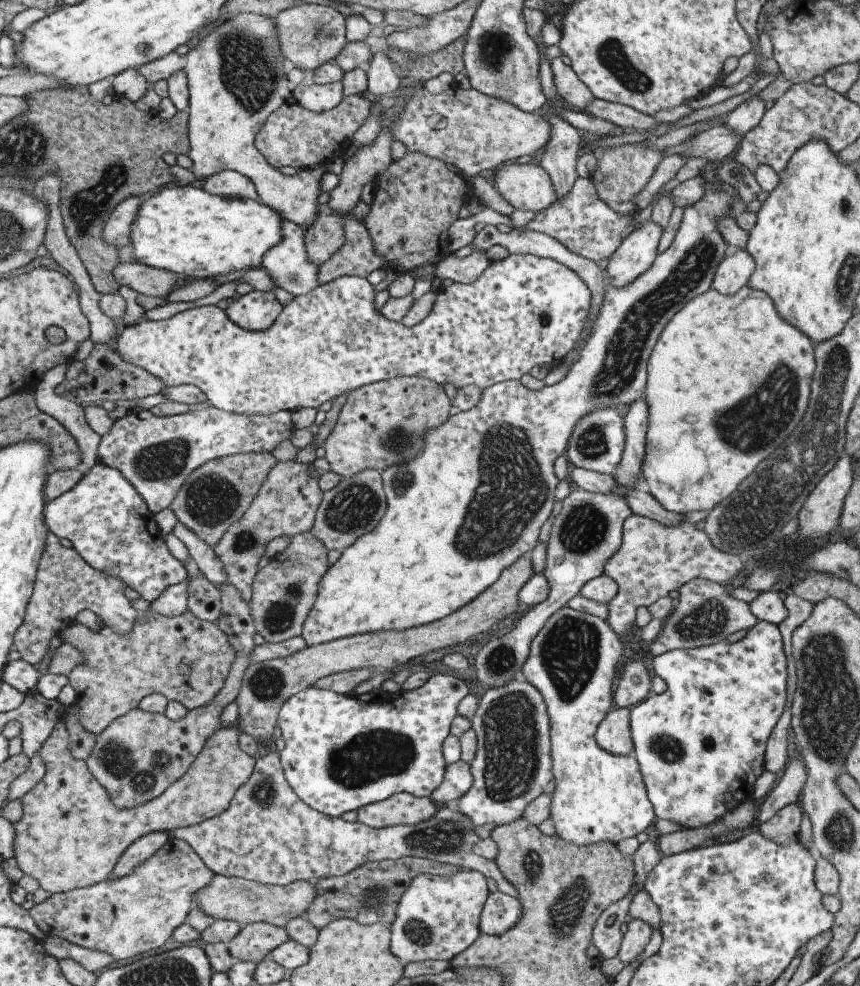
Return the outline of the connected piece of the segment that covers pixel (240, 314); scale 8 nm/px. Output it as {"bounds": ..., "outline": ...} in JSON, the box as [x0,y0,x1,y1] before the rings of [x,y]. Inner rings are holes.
{"bounds":[224,291,282,331],"outline":[[[251,291],[241,295],[228,304],[224,313],[227,318],[246,331],[264,331],[281,312],[282,306],[277,302],[272,291]]]}

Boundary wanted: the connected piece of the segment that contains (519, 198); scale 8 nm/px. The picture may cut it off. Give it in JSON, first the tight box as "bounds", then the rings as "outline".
{"bounds":[493,164,556,212],"outline":[[[505,164],[494,172],[493,188],[513,208],[540,212],[556,200],[547,171],[539,164]]]}

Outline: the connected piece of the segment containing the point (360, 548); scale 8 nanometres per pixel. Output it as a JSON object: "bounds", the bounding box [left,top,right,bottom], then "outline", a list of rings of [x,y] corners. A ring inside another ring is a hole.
{"bounds":[300,176,739,645],"outline":[[[700,176],[693,177],[683,181],[671,192],[674,200],[674,208],[682,209],[682,219],[679,228],[674,234],[673,242],[662,252],[656,255],[653,264],[645,271],[622,287],[607,285],[604,288],[602,301],[599,305],[599,312],[592,323],[592,329],[586,338],[585,344],[578,352],[578,358],[567,371],[566,375],[556,384],[545,385],[538,391],[527,389],[518,380],[501,381],[497,384],[488,386],[480,392],[480,399],[469,410],[460,411],[455,415],[448,416],[441,426],[427,430],[424,435],[424,442],[420,444],[420,452],[411,459],[387,467],[380,471],[384,495],[386,498],[386,509],[379,522],[373,527],[373,530],[366,532],[363,536],[355,539],[346,549],[343,549],[339,558],[322,574],[317,585],[316,597],[303,621],[300,637],[308,645],[318,645],[353,635],[364,635],[365,633],[379,631],[402,631],[426,625],[427,623],[439,620],[455,609],[466,605],[471,599],[474,599],[480,592],[483,592],[492,582],[497,580],[504,568],[507,568],[517,558],[529,555],[533,548],[539,527],[551,512],[551,506],[555,497],[553,490],[557,484],[557,479],[553,475],[553,462],[559,455],[563,455],[566,450],[567,439],[570,437],[573,427],[581,417],[584,417],[591,411],[597,409],[606,409],[609,407],[629,406],[633,401],[642,398],[644,386],[646,383],[646,364],[652,348],[656,343],[661,330],[667,324],[667,321],[683,308],[686,302],[695,298],[698,294],[704,293],[712,286],[712,276],[719,261],[724,257],[726,242],[722,239],[718,231],[717,222],[724,217],[729,217],[729,208],[731,202],[739,198],[735,188],[723,181],[707,183]],[[465,526],[471,526],[469,532],[465,532]]]}

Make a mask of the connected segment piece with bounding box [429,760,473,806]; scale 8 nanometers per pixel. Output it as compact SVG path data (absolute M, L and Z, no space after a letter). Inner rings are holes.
M459 760L446 765L440 785L430 794L437 806L453 805L472 785L470 766Z

